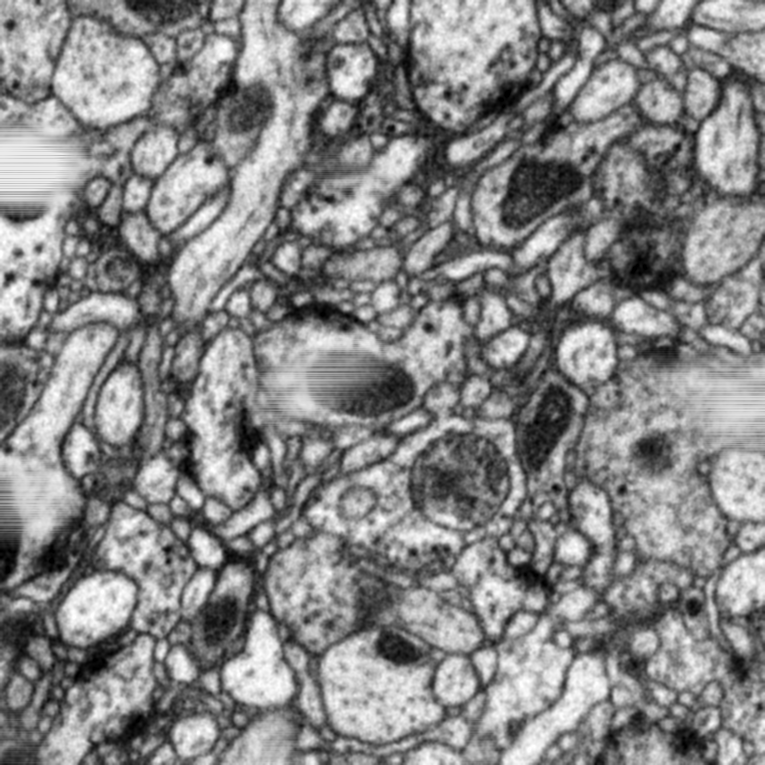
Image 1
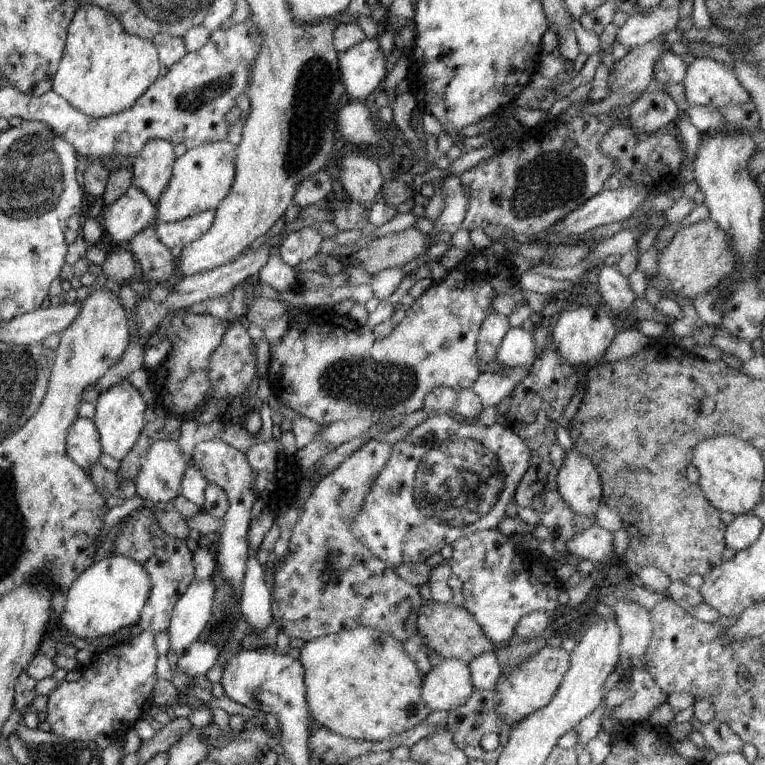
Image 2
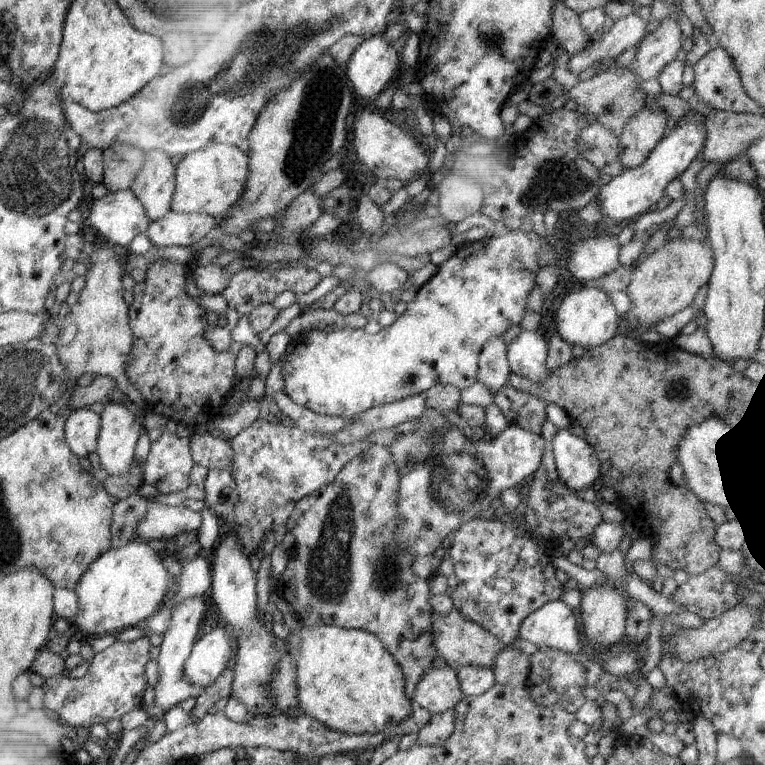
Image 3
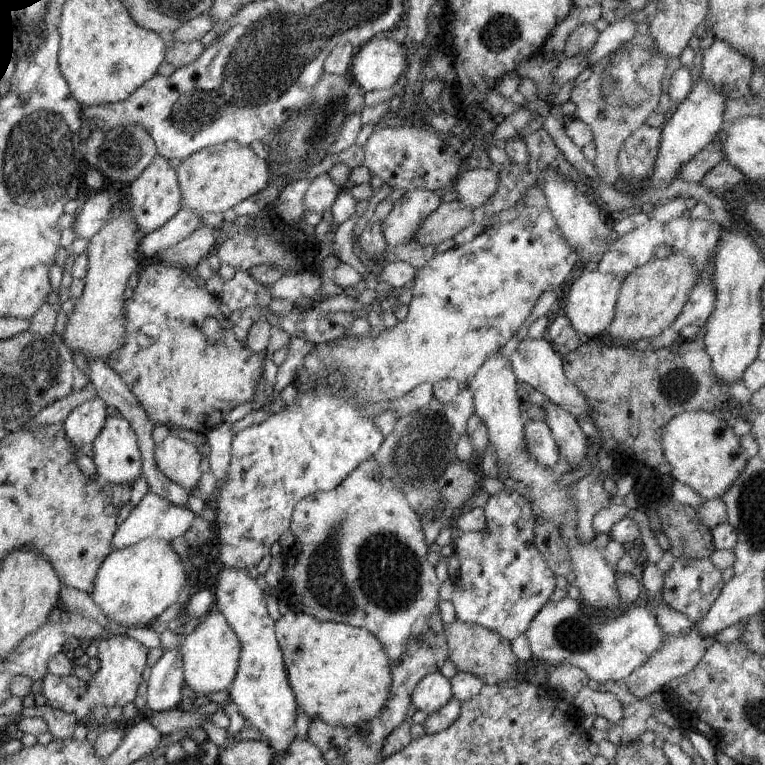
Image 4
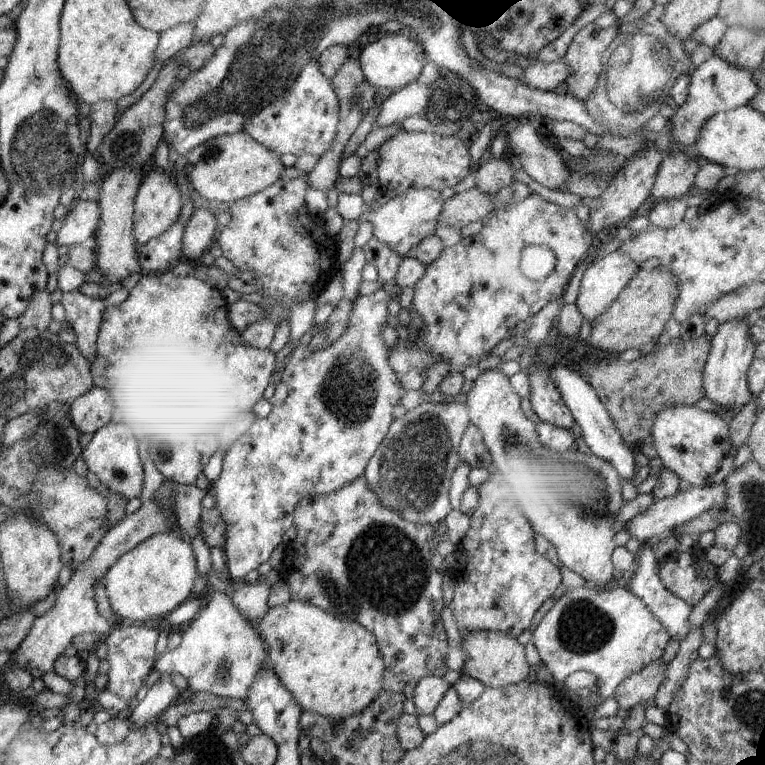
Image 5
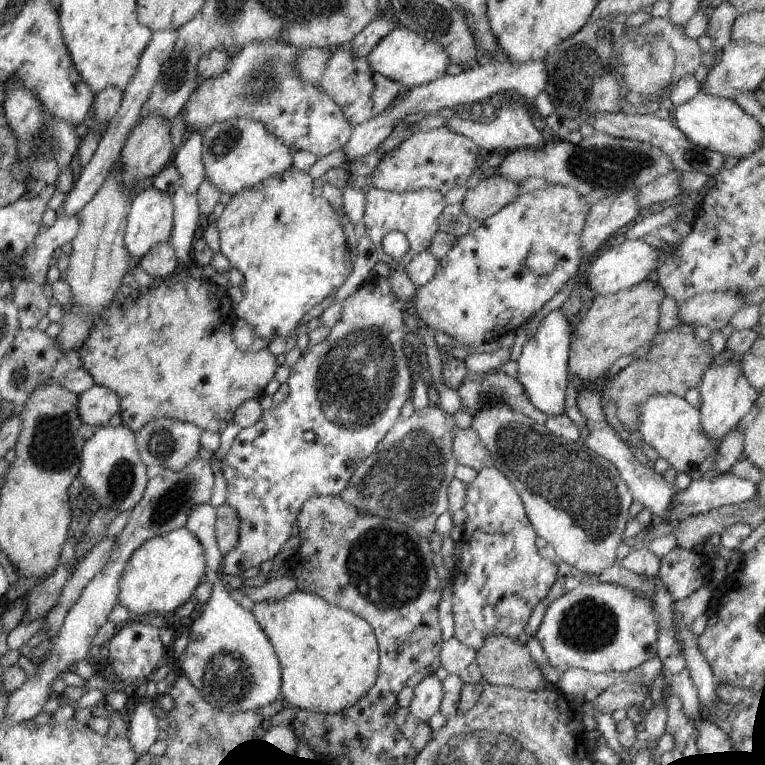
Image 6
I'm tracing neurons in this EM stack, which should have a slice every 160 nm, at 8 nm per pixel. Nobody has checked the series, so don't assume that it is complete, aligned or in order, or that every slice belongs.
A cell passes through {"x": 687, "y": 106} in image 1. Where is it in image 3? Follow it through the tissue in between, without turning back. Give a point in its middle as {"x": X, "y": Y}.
{"x": 717, "y": 83}

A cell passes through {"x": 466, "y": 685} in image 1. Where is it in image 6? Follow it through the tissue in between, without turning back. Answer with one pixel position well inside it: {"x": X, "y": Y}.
{"x": 426, "y": 702}

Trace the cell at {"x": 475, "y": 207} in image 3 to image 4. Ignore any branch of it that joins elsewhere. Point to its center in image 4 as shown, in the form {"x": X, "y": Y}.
{"x": 474, "y": 188}

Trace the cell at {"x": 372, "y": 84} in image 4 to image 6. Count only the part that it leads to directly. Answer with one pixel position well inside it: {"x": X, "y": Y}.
{"x": 410, "y": 60}

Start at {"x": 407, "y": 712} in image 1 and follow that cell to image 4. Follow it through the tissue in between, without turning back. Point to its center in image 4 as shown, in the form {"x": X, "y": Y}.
{"x": 341, "y": 675}

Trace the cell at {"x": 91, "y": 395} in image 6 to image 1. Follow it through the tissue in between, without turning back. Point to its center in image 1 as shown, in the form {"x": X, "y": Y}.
{"x": 81, "y": 453}

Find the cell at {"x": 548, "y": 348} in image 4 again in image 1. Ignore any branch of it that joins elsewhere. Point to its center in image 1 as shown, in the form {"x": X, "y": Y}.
{"x": 503, "y": 353}

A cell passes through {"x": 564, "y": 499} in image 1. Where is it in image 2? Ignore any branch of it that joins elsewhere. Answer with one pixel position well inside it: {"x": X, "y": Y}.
{"x": 537, "y": 406}

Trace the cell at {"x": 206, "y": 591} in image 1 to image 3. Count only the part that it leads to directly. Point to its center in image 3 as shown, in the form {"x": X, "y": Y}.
{"x": 187, "y": 617}

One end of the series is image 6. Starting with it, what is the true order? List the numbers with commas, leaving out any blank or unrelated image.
6, 5, 4, 3, 2, 1

